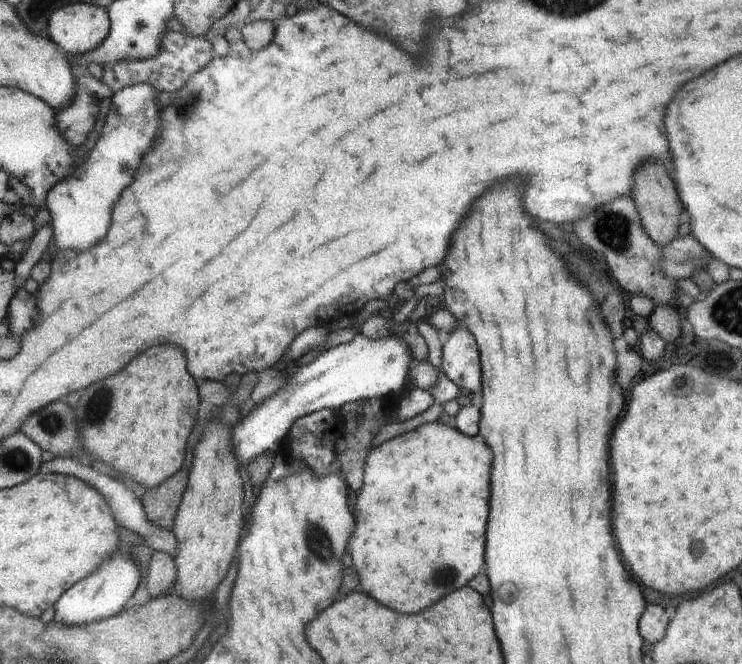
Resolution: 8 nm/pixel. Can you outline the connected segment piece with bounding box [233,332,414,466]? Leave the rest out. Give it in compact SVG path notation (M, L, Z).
M358 332L351 341L326 350L311 364L292 367L289 384L264 405L253 406L250 415L233 427L233 444L238 459L245 466L263 453L283 450L293 423L314 412L326 408L340 410L344 404L365 399L397 402L408 388L413 360L409 346L403 340L393 336L374 341Z

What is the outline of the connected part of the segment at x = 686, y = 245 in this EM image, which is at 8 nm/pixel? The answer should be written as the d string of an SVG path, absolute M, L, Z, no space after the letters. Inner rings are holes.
M693 235L676 236L669 244L661 248L662 260L660 261L660 271L670 279L689 279L698 270L705 271L707 264L713 260L711 253L706 250L693 238Z

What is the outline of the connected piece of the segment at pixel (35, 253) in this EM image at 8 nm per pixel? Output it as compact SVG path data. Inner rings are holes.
M52 220L41 227L31 238L30 243L26 246L24 251L18 257L15 272L17 273L17 280L20 284L20 288L23 288L23 284L32 278L32 270L37 266L37 263L41 262L43 254L47 252L49 248L49 242L53 240L54 230L52 227Z

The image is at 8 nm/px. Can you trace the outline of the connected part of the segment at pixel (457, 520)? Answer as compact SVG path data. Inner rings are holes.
M441 422L424 424L370 451L364 485L357 500L361 512L357 510L357 530L349 546L367 594L397 612L415 614L467 586L483 570L493 458L485 442Z

